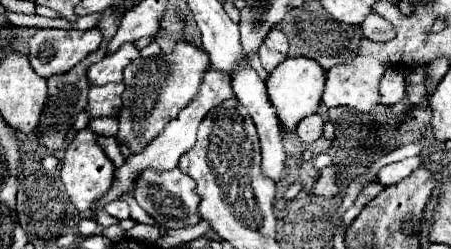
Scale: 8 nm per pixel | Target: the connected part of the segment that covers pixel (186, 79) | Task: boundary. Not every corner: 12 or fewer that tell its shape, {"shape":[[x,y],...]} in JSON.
{"shape":[[177,41],[125,67],[117,141],[141,151],[185,109],[209,53]]}

